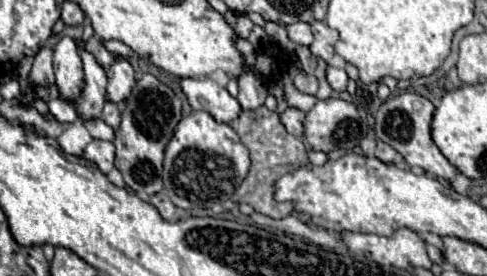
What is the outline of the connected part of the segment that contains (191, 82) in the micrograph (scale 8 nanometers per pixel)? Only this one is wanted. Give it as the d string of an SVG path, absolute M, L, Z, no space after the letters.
M177 78L177 82L193 110L205 110L223 124L231 124L239 116L239 102L211 78Z

